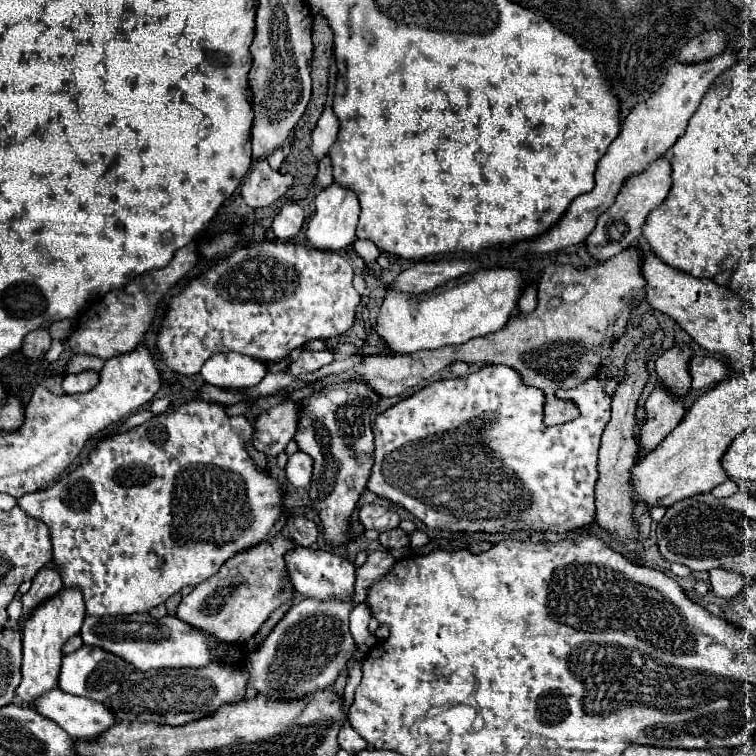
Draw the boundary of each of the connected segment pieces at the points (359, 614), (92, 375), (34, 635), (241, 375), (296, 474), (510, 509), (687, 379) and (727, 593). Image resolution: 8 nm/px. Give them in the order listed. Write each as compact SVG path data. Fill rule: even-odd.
M363 603L353 605L351 615L349 615L349 621L351 621L351 635L353 635L353 639L357 643L367 643L367 645L373 645L375 643L375 635L371 635L367 631L369 619L371 619L371 613L369 613L369 609Z
M81 371L81 373L67 373L63 377L63 391L65 393L81 393L91 391L99 383L97 371Z
M79 589L59 591L53 599L39 605L33 611L33 617L25 621L23 627L23 665L21 665L21 685L17 687L17 695L23 705L33 707L33 701L43 693L57 689L63 645L69 637L77 635L85 617L85 605Z
M217 353L203 365L201 377L209 385L225 389L247 389L259 385L267 371L269 369L265 363L243 357L241 353Z
M295 451L289 461L287 461L287 481L295 487L307 487L311 483L311 473L313 473L313 461L307 453Z
M483 365L479 371L469 373L467 377L453 377L445 381L435 381L433 385L423 387L415 395L399 401L397 405L389 407L385 413L377 415L373 435L375 435L375 453L373 453L373 471L369 477L369 491L405 507L411 511L419 521L423 521L431 529L439 531L469 531L469 533L505 533L505 531L575 531L589 525L595 517L595 481L597 481L597 453L599 453L599 439L603 435L603 429L609 421L611 413L611 397L605 393L607 379L601 379L599 375L589 377L587 381L579 383L573 389L559 389L557 397L571 399L579 405L581 415L573 421L567 421L557 427L543 425L543 405L545 405L545 393L537 387L525 385L519 373L515 373L513 367L507 365Z
M675 343L655 361L659 379L667 389L671 389L677 395L687 395L687 391L691 389L691 373L689 373L691 357L693 351L687 343Z
M713 569L709 573L711 577L711 589L717 597L725 597L725 599L731 599L731 597L737 597L741 595L747 585L751 585L753 581L739 575L739 573L731 573L731 571L725 571L725 569Z

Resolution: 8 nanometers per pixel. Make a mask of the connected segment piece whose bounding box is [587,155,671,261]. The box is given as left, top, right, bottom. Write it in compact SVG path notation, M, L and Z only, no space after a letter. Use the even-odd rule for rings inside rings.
M663 155L663 157L655 159L645 171L631 175L625 181L625 185L619 191L619 197L615 197L615 203L605 213L599 215L595 229L587 237L587 251L595 259L605 261L605 259L629 249L633 243L639 243L641 227L645 225L647 215L665 201L665 197L669 195L669 189L671 189L671 163Z

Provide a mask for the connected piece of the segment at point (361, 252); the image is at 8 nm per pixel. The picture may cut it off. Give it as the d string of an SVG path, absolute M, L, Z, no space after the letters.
M357 239L353 243L353 249L355 249L357 257L363 259L363 263L375 263L377 257L381 255L381 251L377 249L377 245L373 241L361 241L361 239Z

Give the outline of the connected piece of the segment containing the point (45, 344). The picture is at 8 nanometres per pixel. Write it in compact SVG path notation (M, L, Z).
M37 329L37 331L31 331L25 341L23 341L23 347L21 351L27 355L27 359L41 359L43 353L51 347L51 335L47 329Z

